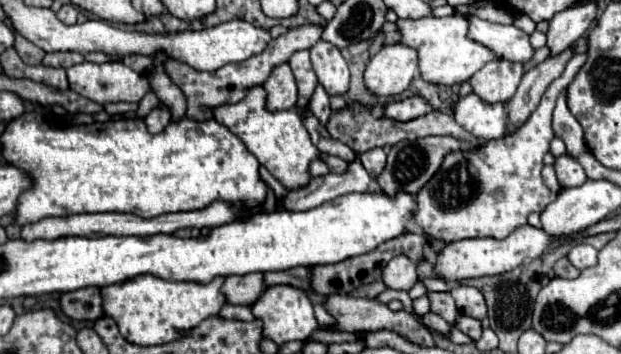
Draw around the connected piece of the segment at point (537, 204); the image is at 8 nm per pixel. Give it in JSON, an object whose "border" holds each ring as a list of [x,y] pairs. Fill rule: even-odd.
{"border":[[[587,53],[573,55],[563,75],[543,93],[535,113],[525,125],[515,129],[515,133],[507,133],[505,137],[487,141],[481,147],[455,151],[445,157],[433,179],[417,193],[415,223],[425,231],[425,235],[445,243],[475,237],[503,239],[519,225],[525,225],[529,213],[541,213],[551,201],[555,201],[557,195],[549,191],[541,177],[543,157],[555,137],[551,129],[551,115],[557,95],[575,79],[585,61]]]}

